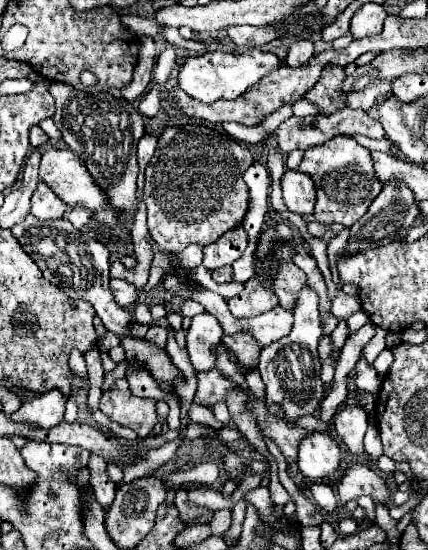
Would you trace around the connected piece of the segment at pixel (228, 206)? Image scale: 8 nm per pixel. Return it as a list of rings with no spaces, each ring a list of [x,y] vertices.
[[[219,124],[165,128],[145,168],[143,186],[149,238],[155,248],[167,254],[179,254],[189,244],[207,246],[227,230],[241,226],[249,206],[249,190],[243,174],[251,164],[251,150],[225,134]]]

